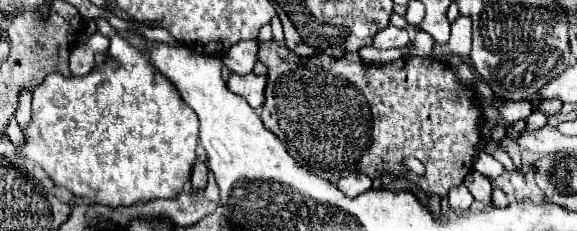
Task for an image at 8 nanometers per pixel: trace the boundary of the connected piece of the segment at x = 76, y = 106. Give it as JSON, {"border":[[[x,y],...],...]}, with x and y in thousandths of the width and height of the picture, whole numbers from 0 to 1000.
{"border":[[[179,78],[163,82],[168,104],[170,134],[179,152],[192,165],[192,199],[189,199],[189,260],[179,268],[175,286],[161,294],[154,320],[147,329],[109,329],[102,312],[81,320],[81,338],[57,390],[57,468],[54,468],[54,528],[50,545],[40,563],[40,632],[36,632],[36,675],[47,693],[64,701],[92,779],[99,805],[109,805],[116,823],[123,823],[133,857],[144,857],[147,874],[179,874],[182,892],[227,892],[237,874],[258,874],[262,857],[303,857],[303,840],[310,840],[310,823],[317,814],[317,797],[331,771],[331,736],[338,710],[338,641],[341,641],[341,597],[345,597],[345,528],[338,485],[317,442],[314,407],[307,398],[307,381],[279,320],[269,312],[269,286],[258,268],[258,251],[234,216],[227,190],[220,190],[213,165],[206,165],[199,147],[199,126],[191,100]]]}

